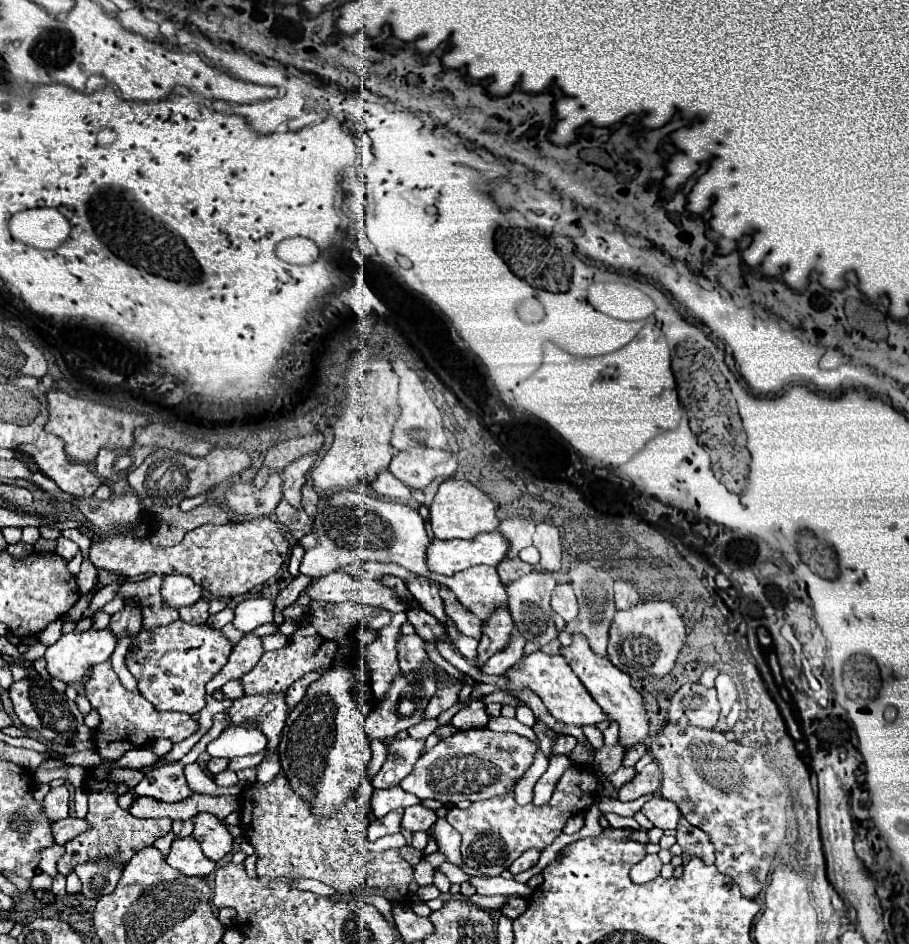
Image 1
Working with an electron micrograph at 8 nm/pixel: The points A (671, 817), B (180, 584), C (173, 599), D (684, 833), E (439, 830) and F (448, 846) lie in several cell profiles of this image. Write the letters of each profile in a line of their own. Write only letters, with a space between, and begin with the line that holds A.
A
B C
D
E F

